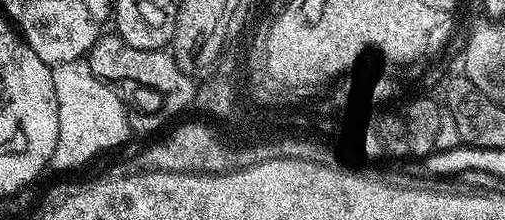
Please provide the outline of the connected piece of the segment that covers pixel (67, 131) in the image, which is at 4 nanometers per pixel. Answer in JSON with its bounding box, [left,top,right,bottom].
[50,60,126,169]

